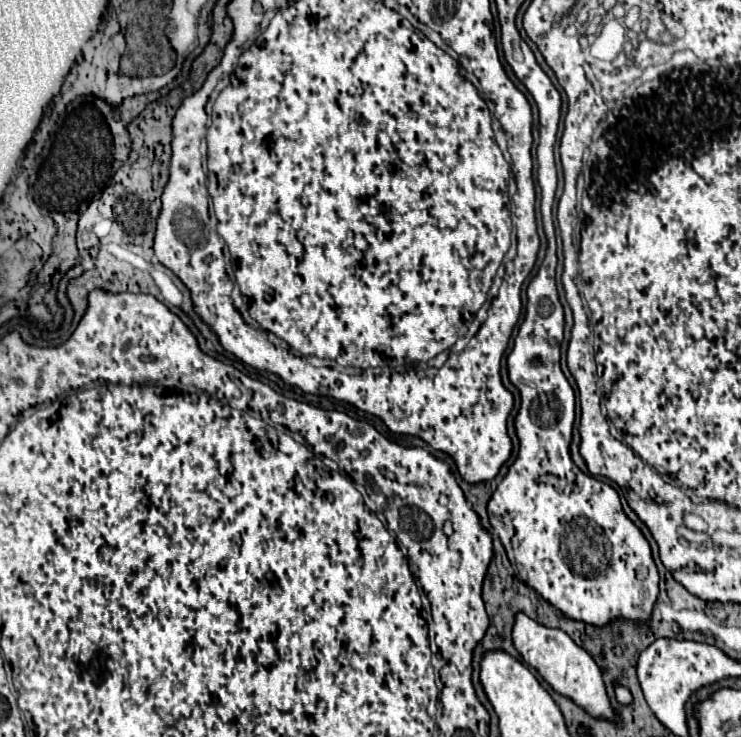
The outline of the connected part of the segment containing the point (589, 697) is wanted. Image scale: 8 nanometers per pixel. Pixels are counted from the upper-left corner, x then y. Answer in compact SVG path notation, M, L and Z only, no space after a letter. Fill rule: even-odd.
M525 613L515 615L513 623L513 645L521 653L521 657L539 671L539 675L561 695L573 699L579 707L589 711L593 717L605 717L617 721L615 711L609 705L609 697L601 679L601 671L595 665L593 657L573 643L573 639L561 629L549 629Z

